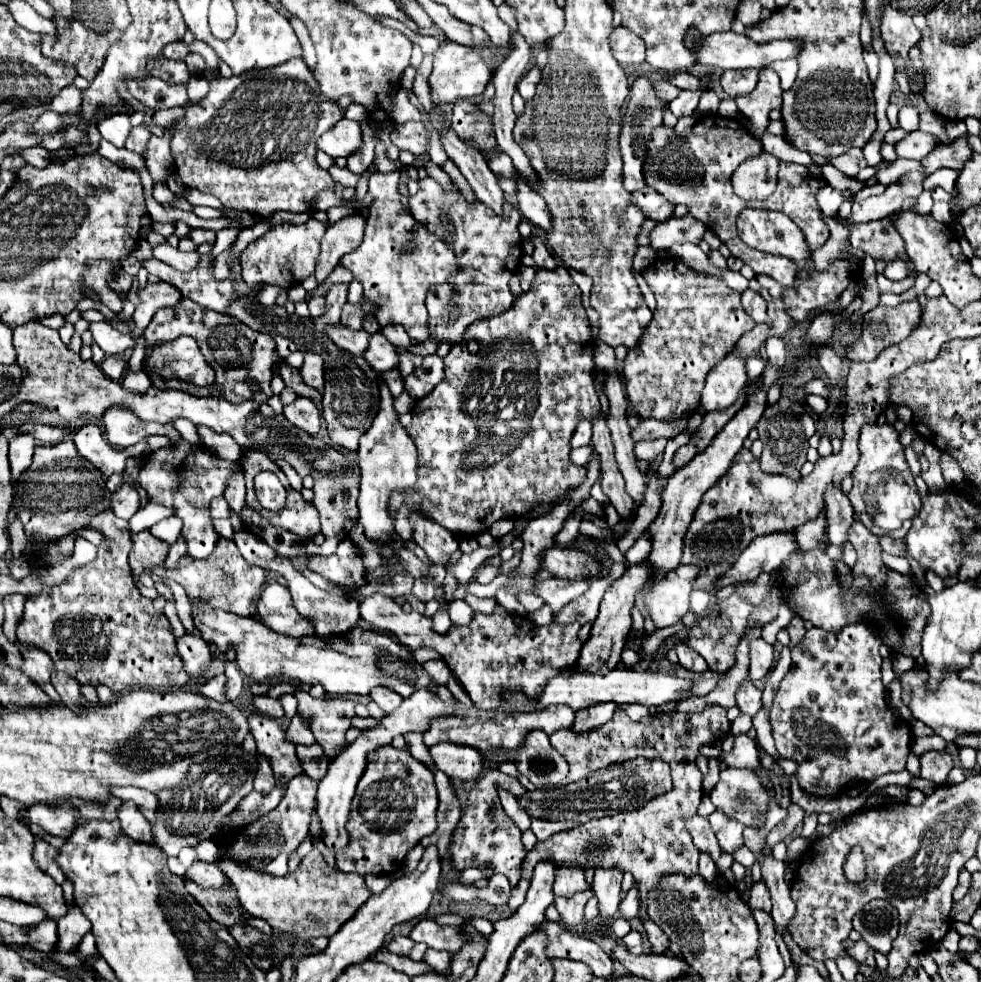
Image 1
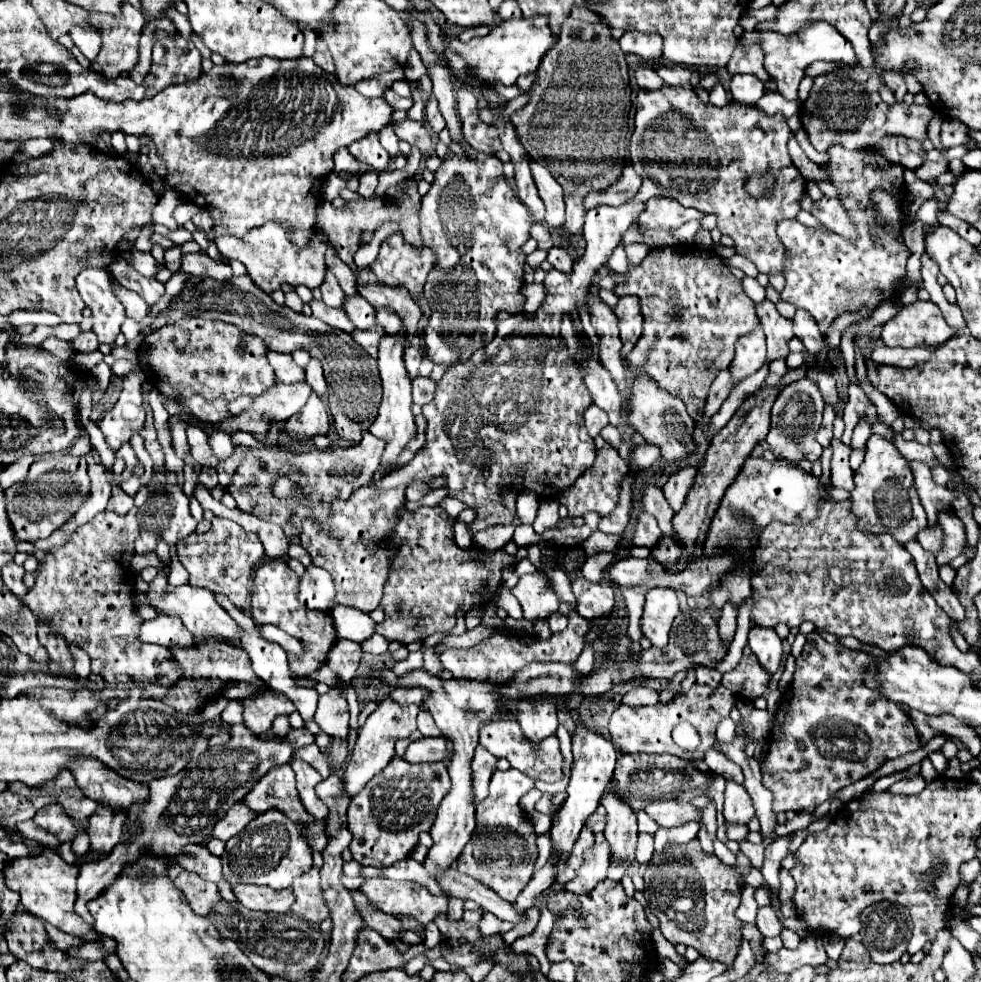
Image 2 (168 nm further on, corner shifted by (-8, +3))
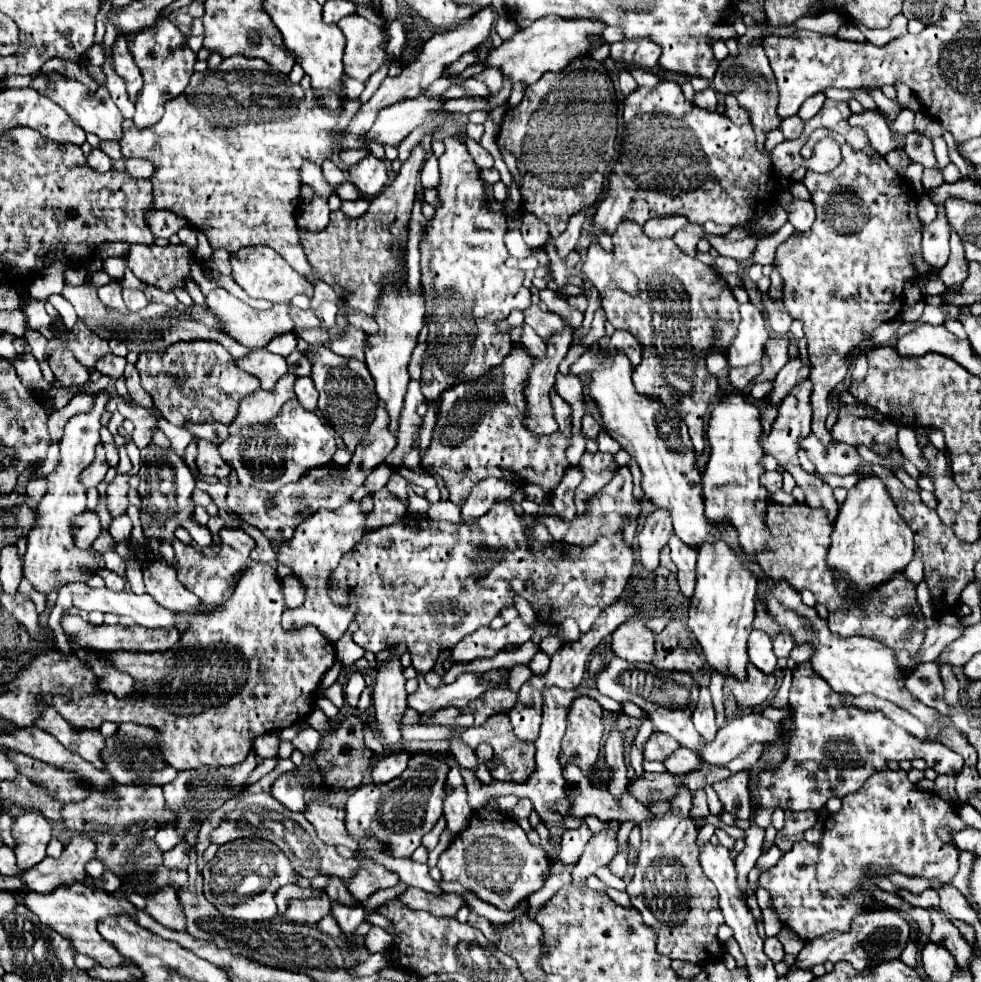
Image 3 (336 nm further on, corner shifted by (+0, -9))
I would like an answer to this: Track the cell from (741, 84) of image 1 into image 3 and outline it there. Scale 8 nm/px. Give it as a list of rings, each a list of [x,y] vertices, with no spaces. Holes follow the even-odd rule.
[[[733,95],[725,97],[725,115],[737,125],[743,125],[743,123],[749,121],[745,111],[741,111],[741,107],[737,107],[737,99],[733,99]]]

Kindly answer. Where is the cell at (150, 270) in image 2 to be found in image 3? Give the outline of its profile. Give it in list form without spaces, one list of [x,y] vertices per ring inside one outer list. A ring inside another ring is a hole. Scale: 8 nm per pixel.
[[[109,257],[103,261],[103,271],[111,277],[111,279],[121,279],[123,271],[125,271],[125,261],[119,257]]]

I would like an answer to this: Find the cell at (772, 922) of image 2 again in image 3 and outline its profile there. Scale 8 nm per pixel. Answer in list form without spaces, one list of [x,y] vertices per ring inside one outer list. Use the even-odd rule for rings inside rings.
[[[767,937],[767,939],[765,939],[765,955],[767,955],[767,957],[773,961],[773,963],[783,961],[785,951],[783,951],[781,943],[779,943],[775,937]]]

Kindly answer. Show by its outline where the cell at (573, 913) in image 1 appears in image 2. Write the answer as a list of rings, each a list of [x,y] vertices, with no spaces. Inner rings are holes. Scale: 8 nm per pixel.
[[[603,841],[601,845],[593,845],[589,853],[585,851],[583,859],[585,861],[583,861],[577,877],[565,885],[565,891],[569,891],[571,895],[585,895],[585,893],[593,891],[595,885],[607,877],[607,869],[609,869],[607,843]]]

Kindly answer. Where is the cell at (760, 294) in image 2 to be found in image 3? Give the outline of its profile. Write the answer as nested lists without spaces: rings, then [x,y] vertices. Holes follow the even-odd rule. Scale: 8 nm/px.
[[[751,303],[740,304],[739,312],[741,320],[737,337],[729,347],[731,367],[751,365],[759,361],[765,353],[765,343],[771,339],[763,315]]]

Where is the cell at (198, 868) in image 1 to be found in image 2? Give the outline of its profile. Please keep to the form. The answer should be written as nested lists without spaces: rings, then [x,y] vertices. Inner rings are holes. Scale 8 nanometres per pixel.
[[[235,883],[231,885],[237,901],[241,905],[245,905],[247,909],[257,909],[257,911],[265,911],[265,913],[287,913],[289,911],[289,905],[293,903],[293,893],[291,889],[279,889],[275,891],[273,887],[267,887],[267,885],[247,885],[247,883]]]

